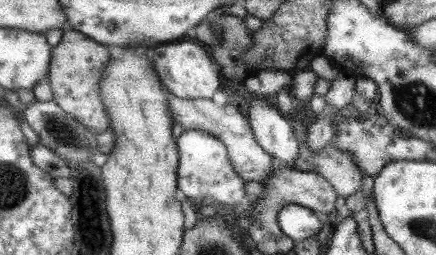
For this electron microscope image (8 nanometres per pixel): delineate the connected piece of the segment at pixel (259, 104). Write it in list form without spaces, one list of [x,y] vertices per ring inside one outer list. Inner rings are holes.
[[[254,97],[249,102],[247,121],[250,123],[254,140],[261,148],[284,167],[293,168],[299,145],[293,137],[289,123],[277,113],[274,101]]]

